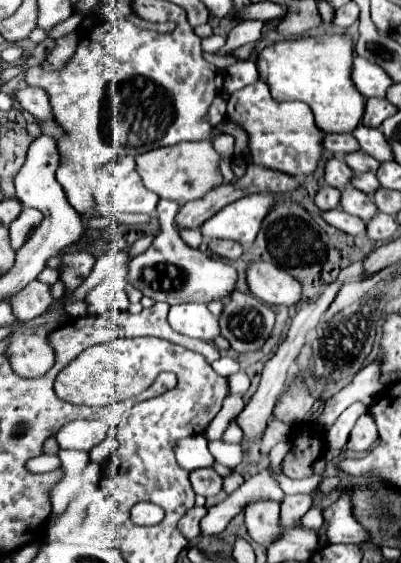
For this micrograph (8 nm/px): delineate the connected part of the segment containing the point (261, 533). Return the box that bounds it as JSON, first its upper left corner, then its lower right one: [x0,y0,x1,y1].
[244,499,280,547]

